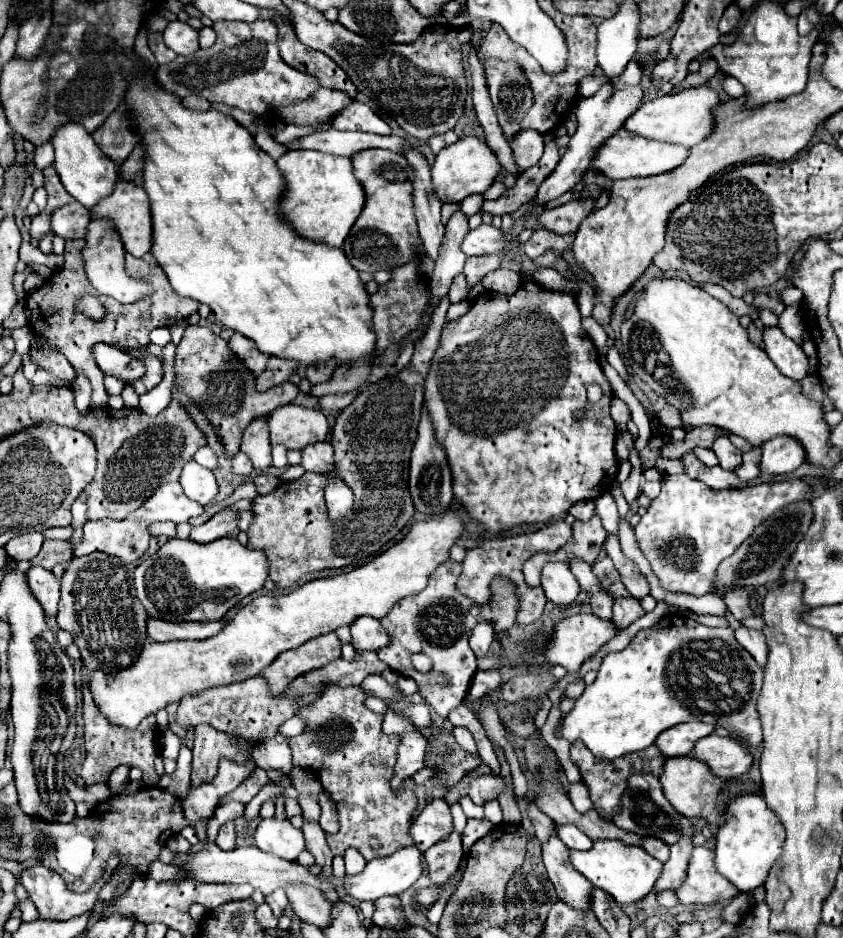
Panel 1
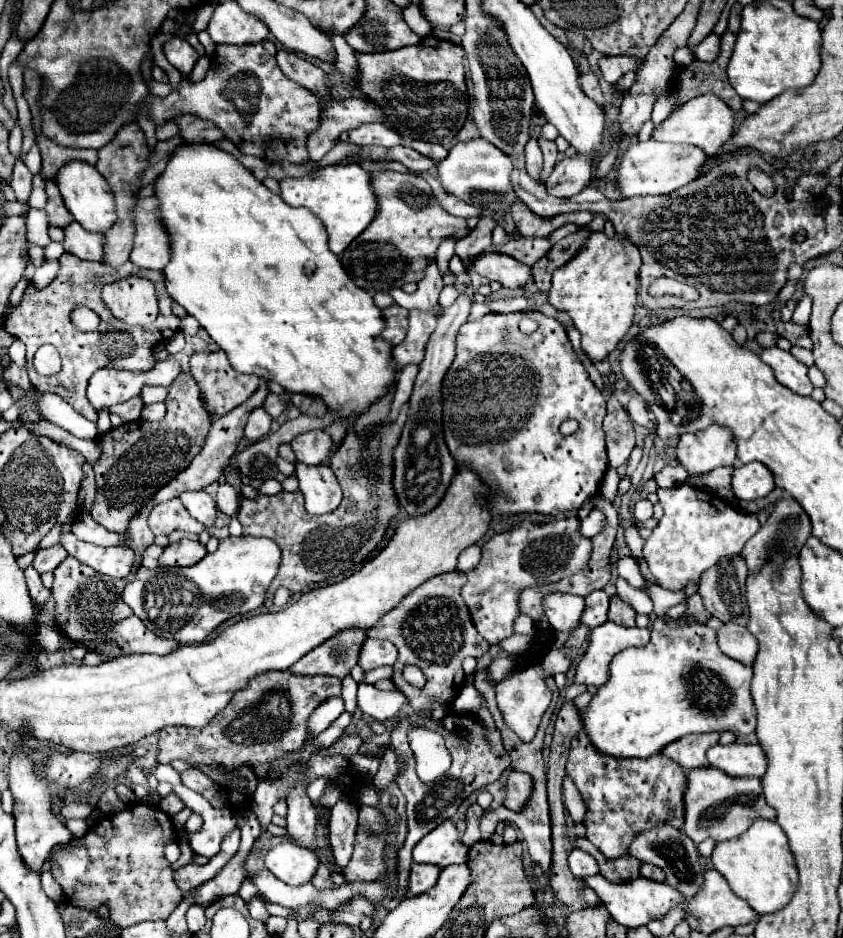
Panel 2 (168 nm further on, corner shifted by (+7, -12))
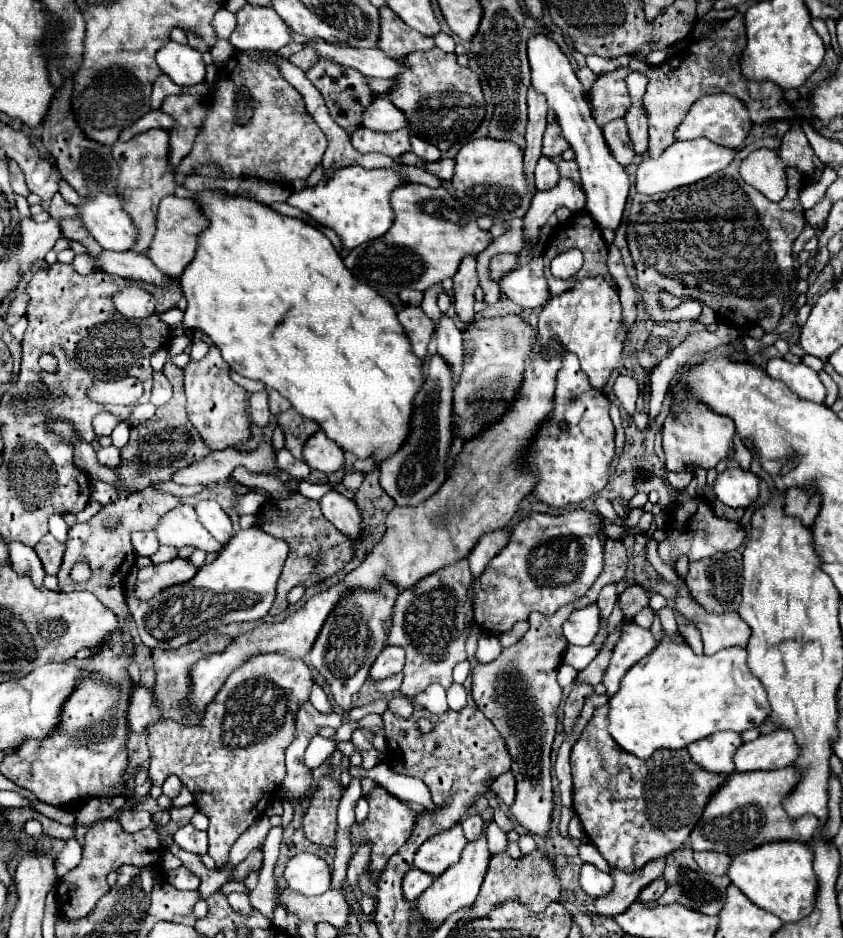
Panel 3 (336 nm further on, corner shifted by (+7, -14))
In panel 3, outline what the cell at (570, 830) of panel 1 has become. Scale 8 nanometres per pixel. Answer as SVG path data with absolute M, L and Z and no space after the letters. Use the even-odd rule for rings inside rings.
M584 864L582 866L582 874L580 874L580 886L592 898L600 898L600 896L606 896L606 894L612 892L614 880L612 880L610 874L600 872L596 866Z

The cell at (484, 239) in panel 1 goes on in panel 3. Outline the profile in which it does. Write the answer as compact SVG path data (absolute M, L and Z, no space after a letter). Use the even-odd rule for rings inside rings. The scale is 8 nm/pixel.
M546 236L538 242L536 252L526 266L520 266L504 274L500 280L500 288L504 290L504 294L520 308L530 308L530 310L542 308L552 298L542 266L544 244L546 244Z

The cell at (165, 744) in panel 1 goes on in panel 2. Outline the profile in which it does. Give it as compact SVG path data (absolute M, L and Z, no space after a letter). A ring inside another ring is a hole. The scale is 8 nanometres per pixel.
M158 764L154 770L154 776L158 782L168 782L172 786L172 792L194 812L198 812L204 818L204 828L190 836L190 848L196 854L202 854L206 858L214 858L220 852L220 844L226 834L230 834L236 828L236 814L230 808L212 808L210 802L186 788L180 780L180 774L170 764Z

